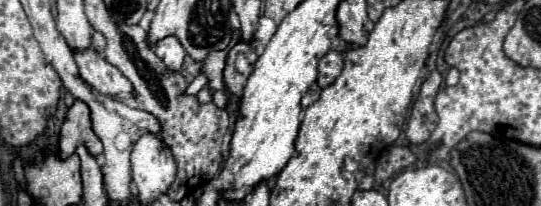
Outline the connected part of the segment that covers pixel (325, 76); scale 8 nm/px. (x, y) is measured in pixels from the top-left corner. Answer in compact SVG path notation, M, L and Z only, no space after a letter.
M330 50L330 52L320 60L320 64L318 64L318 86L320 86L320 88L330 86L330 84L338 78L338 74L342 72L342 64L344 64L342 56L340 56L336 50Z

